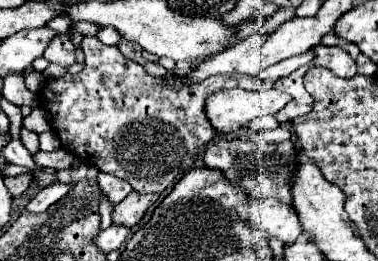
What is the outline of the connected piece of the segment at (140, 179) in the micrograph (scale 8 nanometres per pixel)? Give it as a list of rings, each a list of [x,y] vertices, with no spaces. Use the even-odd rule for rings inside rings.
[[[85,37],[81,49],[87,49],[83,71],[47,79],[39,95],[41,107],[49,113],[53,131],[65,149],[83,163],[125,179],[139,193],[163,193],[193,169],[199,147],[209,145],[215,137],[203,109],[211,93],[239,85],[245,89],[265,89],[313,59],[313,53],[307,51],[279,61],[257,77],[213,75],[201,83],[177,85],[177,81],[151,77],[141,65],[123,57],[117,47],[109,47],[97,37]]]

